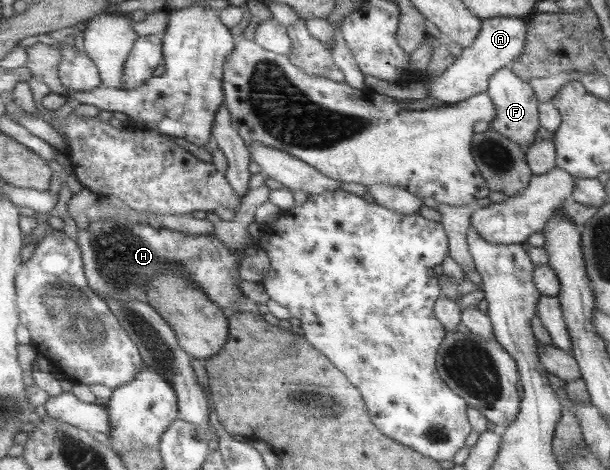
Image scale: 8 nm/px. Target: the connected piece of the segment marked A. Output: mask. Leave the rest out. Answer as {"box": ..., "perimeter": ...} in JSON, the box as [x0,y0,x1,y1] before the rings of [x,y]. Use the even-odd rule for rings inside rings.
{"box":[422,16,528,104],"perimeter":[[[495,16],[482,19],[473,44],[462,49],[461,54],[455,57],[453,63],[439,76],[426,76],[422,79],[427,88],[427,97],[454,104],[486,91],[491,74],[503,66],[510,66],[521,55],[527,21],[528,16]]]}

